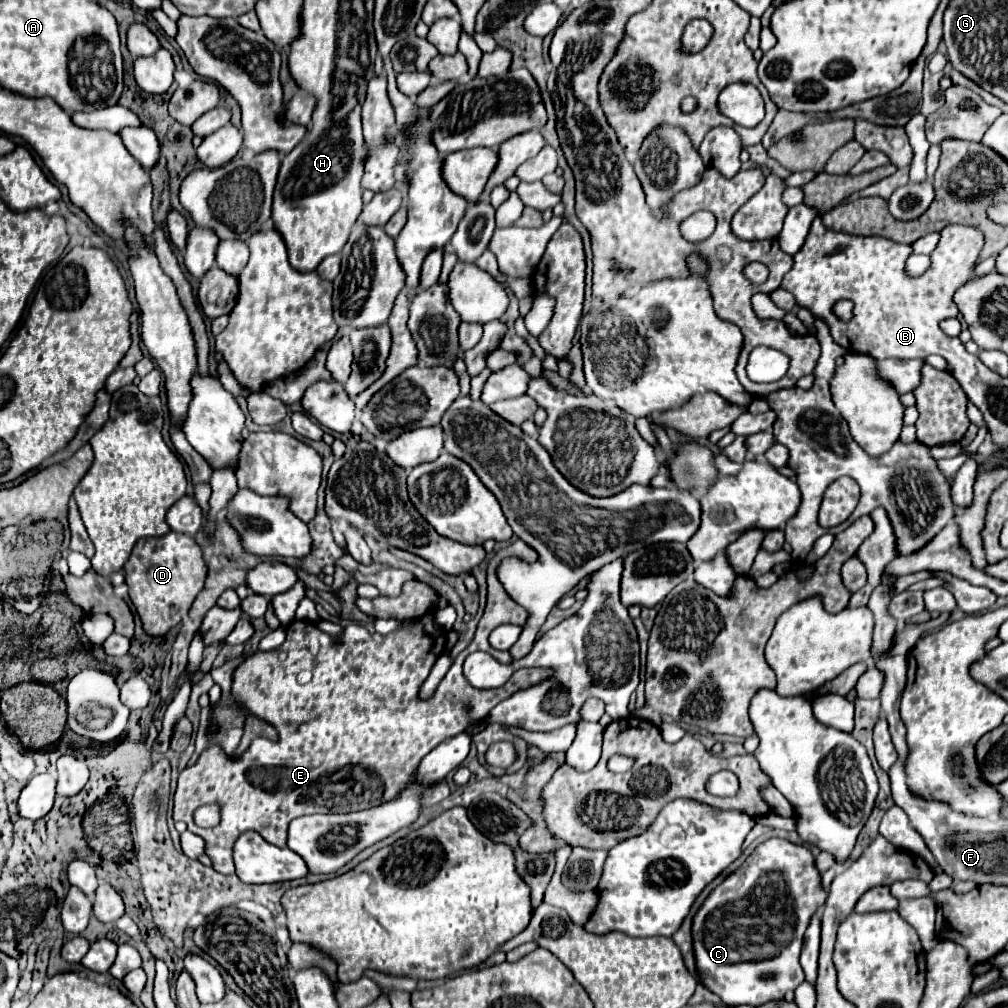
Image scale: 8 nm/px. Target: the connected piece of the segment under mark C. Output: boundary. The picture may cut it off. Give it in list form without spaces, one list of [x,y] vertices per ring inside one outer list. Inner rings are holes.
[[[768,838],[758,844],[756,850],[744,860],[744,864],[734,870],[726,880],[716,886],[700,910],[692,918],[692,952],[696,960],[698,980],[710,992],[720,996],[726,1006],[760,1006],[770,1000],[782,1000],[786,992],[796,990],[804,980],[804,970],[800,966],[800,948],[804,930],[810,916],[826,902],[826,892],[820,886],[820,874],[814,866],[814,856],[806,846],[796,846],[784,838]],[[756,894],[756,904],[732,904],[738,900],[748,900]],[[762,972],[776,974],[774,980],[760,980]]]

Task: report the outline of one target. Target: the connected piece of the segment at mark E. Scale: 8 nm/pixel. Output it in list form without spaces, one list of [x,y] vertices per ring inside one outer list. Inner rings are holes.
[[[516,540],[514,544],[502,548],[496,556],[492,556],[488,564],[488,604],[484,616],[478,623],[474,640],[464,652],[458,654],[452,670],[448,670],[448,676],[444,676],[432,700],[418,698],[418,690],[422,682],[426,680],[432,664],[438,660],[438,644],[440,644],[440,654],[446,644],[444,642],[446,632],[434,620],[432,612],[416,618],[408,630],[390,632],[386,636],[370,634],[364,626],[350,624],[344,628],[340,644],[332,644],[332,640],[322,630],[318,630],[316,624],[294,620],[286,628],[286,640],[282,646],[268,652],[256,650],[254,654],[246,656],[242,664],[236,666],[232,674],[232,688],[230,688],[232,700],[240,704],[244,710],[252,712],[252,716],[272,724],[278,732],[278,740],[258,736],[252,740],[250,748],[240,758],[230,758],[216,738],[208,742],[198,762],[180,772],[178,788],[174,794],[174,814],[172,814],[174,820],[184,820],[190,832],[204,838],[206,854],[210,856],[216,872],[220,874],[234,872],[232,846],[236,838],[246,830],[256,830],[270,844],[284,848],[288,824],[298,816],[344,814],[354,810],[366,810],[380,802],[386,802],[388,798],[394,798],[396,790],[400,790],[400,786],[404,786],[404,782],[412,778],[412,770],[416,770],[416,762],[420,762],[424,754],[428,754],[432,748],[436,748],[436,744],[444,742],[446,738],[452,738],[466,730],[470,716],[464,712],[464,704],[468,704],[472,696],[474,696],[474,720],[484,720],[496,704],[510,698],[514,692],[536,686],[554,676],[552,668],[522,668],[512,674],[512,680],[506,682],[506,688],[480,690],[470,686],[470,682],[462,674],[462,664],[466,656],[476,650],[488,652],[498,662],[508,664],[512,660],[508,651],[494,650],[488,642],[489,634],[496,626],[526,622],[526,610],[508,596],[508,592],[504,590],[502,582],[496,576],[500,562],[510,556],[518,556],[524,562],[534,562],[538,558],[537,552],[522,540]],[[206,804],[220,806],[220,824],[216,828],[200,828],[192,818],[194,810]]]

